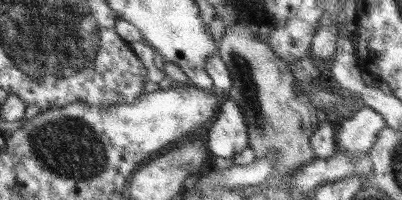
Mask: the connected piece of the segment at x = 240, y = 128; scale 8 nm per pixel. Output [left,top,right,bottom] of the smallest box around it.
[208,96,249,158]

